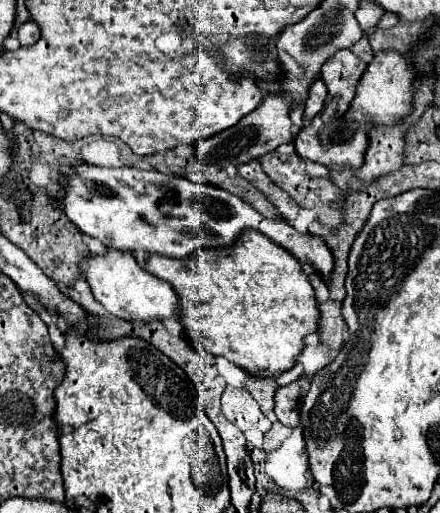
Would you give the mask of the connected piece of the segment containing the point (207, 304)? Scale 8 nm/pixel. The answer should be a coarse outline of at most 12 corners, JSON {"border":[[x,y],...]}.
{"border":[[254,229],[144,269],[192,343],[252,375],[292,369],[318,307]]}

